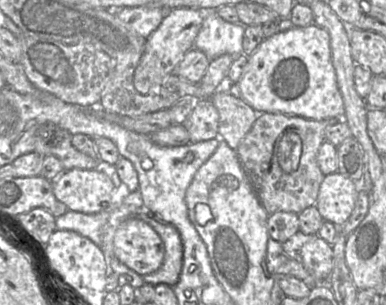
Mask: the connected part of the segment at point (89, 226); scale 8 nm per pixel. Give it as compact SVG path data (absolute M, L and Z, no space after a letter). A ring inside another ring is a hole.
M108 207L94 214L67 210L63 215L55 218L56 230L74 231L89 238L99 247L103 240L103 227L109 219Z

